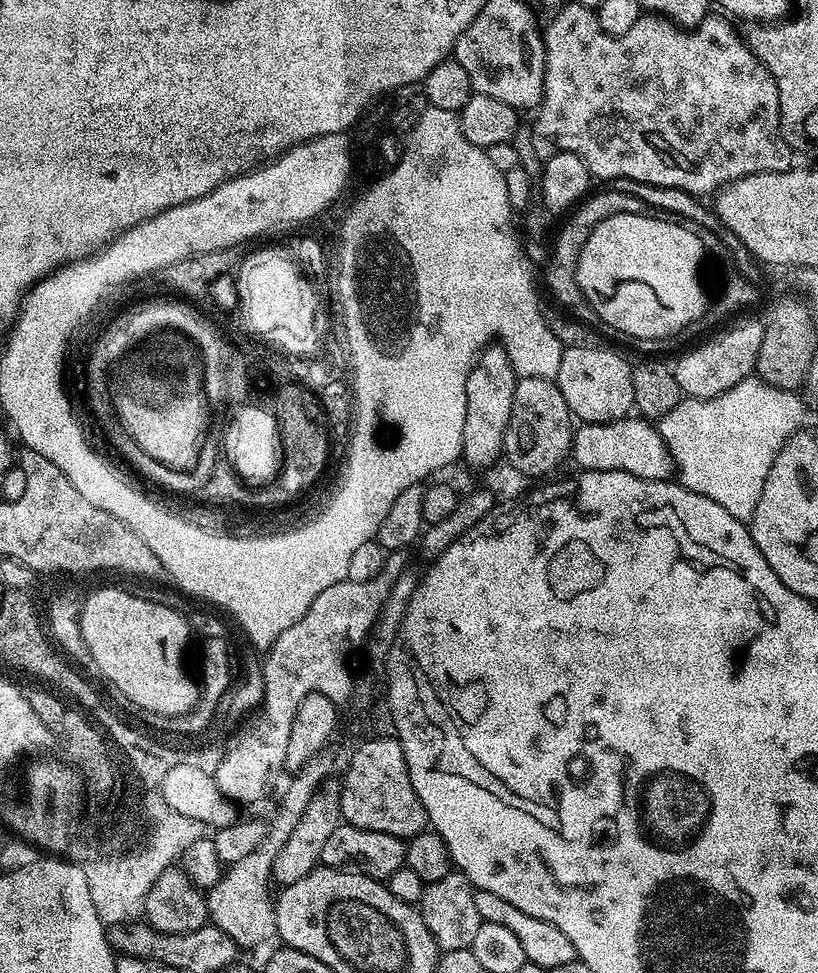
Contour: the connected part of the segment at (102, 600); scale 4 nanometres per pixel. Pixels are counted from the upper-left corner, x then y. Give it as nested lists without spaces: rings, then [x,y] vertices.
[[[100,588],[85,598],[79,609],[81,638],[88,648],[88,655],[95,671],[100,671],[122,695],[125,701],[155,714],[181,716],[196,704],[200,697],[197,681],[188,677],[184,669],[184,647],[190,637],[189,621],[172,608],[164,604],[155,604],[152,600],[143,600],[140,596],[131,596],[120,588]]]

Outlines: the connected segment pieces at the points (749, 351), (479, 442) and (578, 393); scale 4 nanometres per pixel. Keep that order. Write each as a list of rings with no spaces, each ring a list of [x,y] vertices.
[[[759,319],[744,320],[733,328],[727,328],[720,330],[725,332],[718,333],[713,340],[705,339],[689,347],[692,349],[677,364],[674,364],[672,373],[685,397],[709,400],[738,386],[738,382],[749,379],[756,372],[756,359],[759,347],[762,346],[763,323]]]
[[[498,342],[489,344],[480,353],[466,378],[463,463],[468,463],[472,468],[488,468],[496,459],[501,459],[506,426],[510,422],[510,406],[514,406],[517,379],[513,359]]]
[[[608,346],[596,349],[564,348],[555,376],[556,385],[566,398],[566,406],[577,421],[585,424],[609,424],[625,419],[634,408],[633,365],[627,364]]]

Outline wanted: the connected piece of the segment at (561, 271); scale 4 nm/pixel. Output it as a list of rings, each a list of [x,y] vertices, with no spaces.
[[[615,190],[609,192],[593,191],[567,217],[568,221],[559,228],[555,233],[556,245],[552,248],[552,261],[548,264],[548,269],[545,270],[544,276],[542,272],[542,280],[548,283],[548,288],[552,291],[552,296],[557,305],[568,304],[574,298],[580,296],[580,288],[576,285],[576,267],[578,266],[578,258],[582,254],[582,246],[586,246],[586,238],[590,238],[592,228],[598,226],[598,222],[602,222],[606,218],[610,218],[614,214],[642,214],[643,216],[657,215],[654,206],[646,206],[646,202],[638,202],[638,198],[630,198],[630,194],[622,194]]]

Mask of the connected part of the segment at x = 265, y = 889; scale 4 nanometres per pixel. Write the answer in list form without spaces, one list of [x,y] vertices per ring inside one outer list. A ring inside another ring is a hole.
[[[321,752],[311,756],[291,775],[293,777],[280,798],[272,803],[267,814],[264,814],[264,834],[262,840],[256,844],[255,850],[246,854],[241,860],[227,865],[218,882],[207,891],[205,899],[209,921],[226,933],[239,949],[254,948],[277,937],[277,912],[272,878],[274,858],[289,840],[290,833],[302,818],[310,798],[327,777],[326,772],[330,766],[327,754]]]

